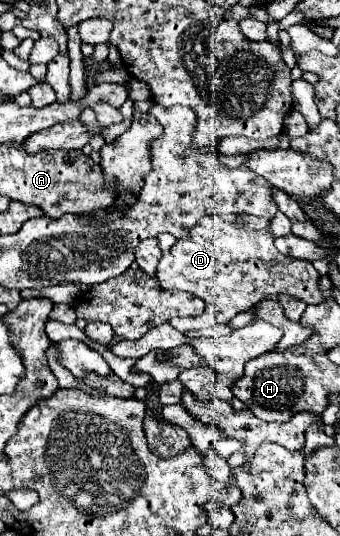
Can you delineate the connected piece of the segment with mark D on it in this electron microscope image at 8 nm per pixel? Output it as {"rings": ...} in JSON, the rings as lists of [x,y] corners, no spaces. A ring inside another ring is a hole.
{"rings":[[[219,216],[201,218],[191,236],[177,240],[171,250],[163,252],[157,278],[165,290],[177,288],[203,298],[209,310],[195,318],[173,317],[169,324],[180,332],[227,324],[233,316],[245,312],[255,302],[279,294],[299,298],[305,304],[321,304],[321,292],[317,290],[319,274],[311,262],[281,256],[277,248],[273,248],[273,240],[275,236],[267,230],[249,232],[237,228],[233,222],[223,222]]]}

